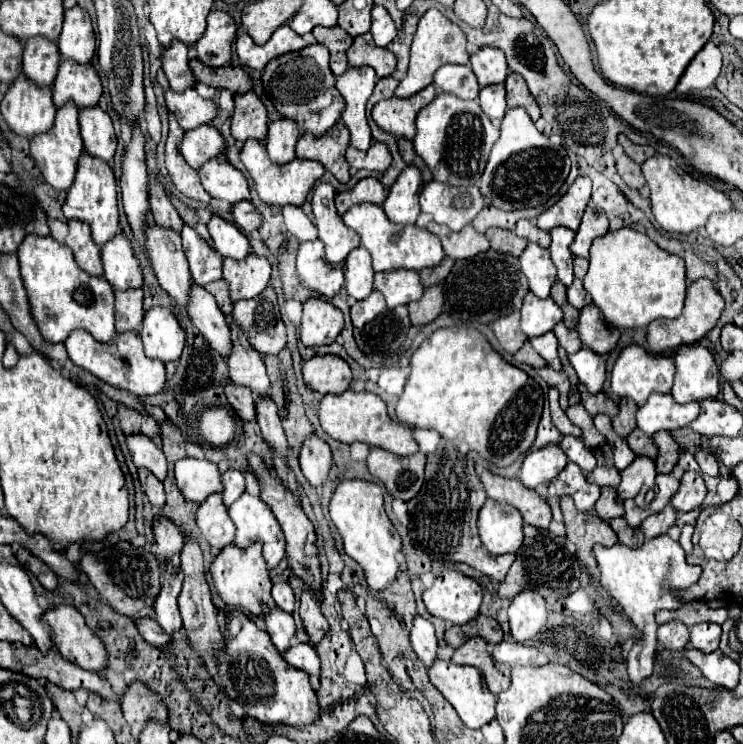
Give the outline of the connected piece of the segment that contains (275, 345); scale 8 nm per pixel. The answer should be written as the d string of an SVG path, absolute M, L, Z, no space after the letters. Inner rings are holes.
M271 286L251 300L239 300L231 316L257 352L277 354L285 346L285 324L279 314L277 294Z

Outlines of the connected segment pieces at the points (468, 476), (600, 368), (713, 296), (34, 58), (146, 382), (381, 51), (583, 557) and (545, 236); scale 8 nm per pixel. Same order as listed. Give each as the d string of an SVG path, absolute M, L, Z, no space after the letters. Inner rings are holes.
M445 446L427 456L425 484L417 496L409 500L409 536L411 542L421 548L431 560L439 562L463 562L475 570L503 580L515 560L515 554L491 556L481 544L477 534L477 512L487 500L479 474L473 462L461 454L455 446Z
M581 348L579 352L569 356L579 380L587 386L591 394L599 392L605 382L605 360L597 352Z
M703 278L703 280L693 282L687 288L685 306L683 306L683 312L681 312L679 318L675 318L675 320L655 320L655 322L649 324L649 332L647 332L649 348L655 354L661 354L661 352L671 352L671 350L675 350L675 348L679 348L683 344L695 344L709 330L715 328L715 324L717 324L717 320L719 320L719 316L723 312L723 306L725 306L725 300L715 290L715 284L711 284L711 280ZM689 338L697 338L697 340L689 340Z
M27 40L23 50L23 72L39 86L55 80L59 70L59 48L51 40Z
M75 330L65 340L65 346L67 346L69 358L77 366L89 370L103 382L107 382L115 388L127 390L139 398L153 396L153 394L161 392L165 386L165 364L161 360L149 360L149 356L143 352L143 344L141 344L137 332L123 332L123 334L117 332L113 336L113 340L109 340L107 344L101 344L87 330Z
M369 32L353 38L351 48L347 50L347 60L349 60L349 66L363 66L363 64L371 66L379 78L389 76L397 64L395 54L387 48L379 48L373 42Z
M571 496L561 498L561 510L565 518L565 528L567 528L567 540L571 540L577 546L577 556L583 564L587 564L588 576L599 580L599 570L591 548L593 544L613 546L617 542L615 532L611 530L609 522L601 520L595 512L581 514L575 508Z
M527 218L519 220L517 226L515 226L515 232L517 232L519 236L527 238L529 242L537 242L537 244L543 246L543 248L549 246L549 232L543 232L543 230L535 224L535 220L527 220Z

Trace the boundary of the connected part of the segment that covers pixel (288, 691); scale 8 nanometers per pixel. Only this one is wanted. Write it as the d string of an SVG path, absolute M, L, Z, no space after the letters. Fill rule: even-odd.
M243 612L229 614L229 630L225 634L225 654L219 654L219 672L221 684L231 700L245 706L247 716L251 714L263 724L289 724L289 726L307 726L319 718L319 704L315 690L311 688L309 676L319 676L321 660L311 644L295 644L279 654L271 644L271 638L265 630L259 630L251 618ZM235 614L235 622L233 622ZM285 660L295 666L291 668ZM305 670L305 672L299 672Z

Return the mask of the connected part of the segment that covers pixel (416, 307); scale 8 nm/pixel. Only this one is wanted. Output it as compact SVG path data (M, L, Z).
M439 284L429 286L421 300L409 304L409 314L411 314L411 324L423 326L433 322L443 310L443 290Z

